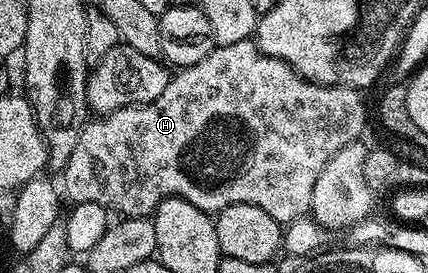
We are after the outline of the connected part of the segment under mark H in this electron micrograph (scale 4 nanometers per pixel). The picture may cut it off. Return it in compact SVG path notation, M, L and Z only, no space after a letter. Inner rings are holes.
M247 40L227 46L215 45L210 55L200 60L200 64L181 67L171 77L168 88L164 88L164 92L156 96L156 100L143 106L125 106L110 114L91 117L80 132L80 140L76 140L76 148L72 148L72 156L68 156L68 164L60 172L62 178L60 186L65 197L66 194L70 197L71 203L95 202L108 212L113 212L115 215L118 213L122 218L150 218L165 198L174 195L194 204L196 208L206 211L211 216L217 215L219 210L228 208L232 204L256 204L256 208L264 208L268 216L283 224L289 224L310 214L312 188L316 188L316 179L320 176L324 164L328 164L328 160L332 160L332 156L336 156L340 148L363 137L362 129L366 126L366 106L358 94L361 93L352 86L322 86L318 82L307 82L284 60L262 53L258 49L257 41Z

